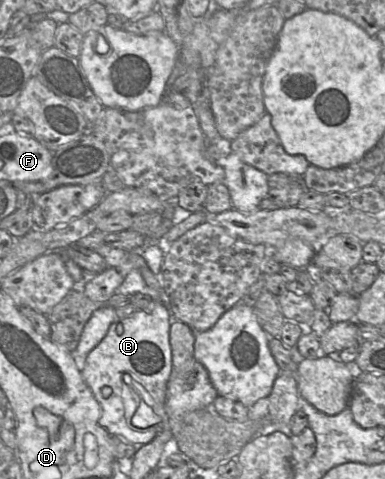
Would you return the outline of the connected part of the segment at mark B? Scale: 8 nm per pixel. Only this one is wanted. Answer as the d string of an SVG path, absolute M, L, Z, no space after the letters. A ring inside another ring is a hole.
M156 301L151 311L136 310L127 318L117 320L110 326L103 340L80 363L81 375L91 389L94 397L101 407L99 424L113 437L124 444L133 445L136 448L151 442L166 425L165 401L167 384L172 371L172 357L170 345L170 325L172 316L169 310L160 301ZM122 377L133 390L140 389L140 398L151 406L154 412L162 418L162 422L148 427L144 431L136 431L128 426L124 416L122 401Z

